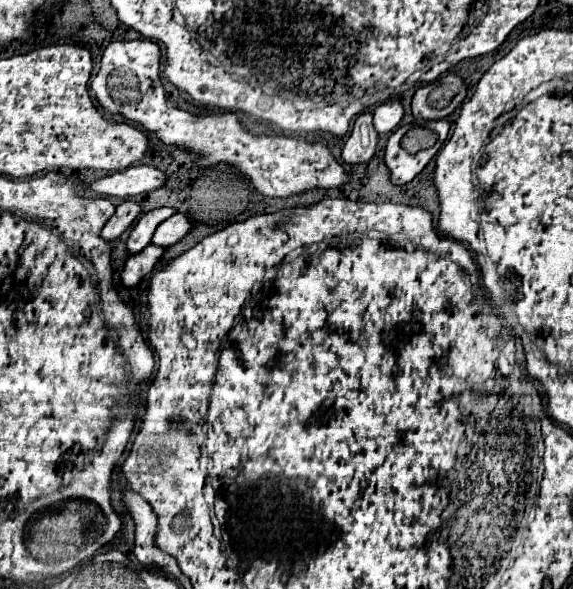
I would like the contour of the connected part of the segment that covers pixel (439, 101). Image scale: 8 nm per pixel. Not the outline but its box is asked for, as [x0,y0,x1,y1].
[412,74,466,120]

